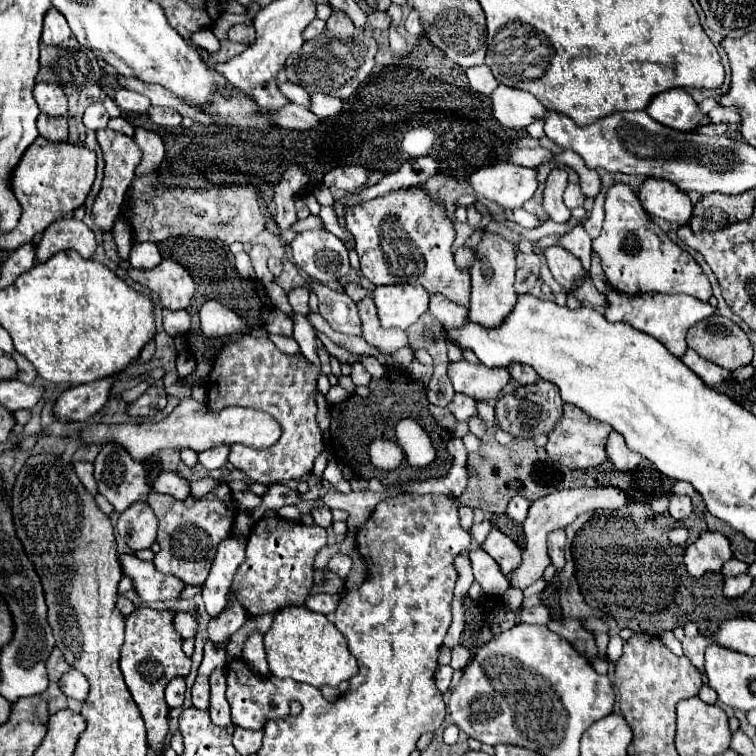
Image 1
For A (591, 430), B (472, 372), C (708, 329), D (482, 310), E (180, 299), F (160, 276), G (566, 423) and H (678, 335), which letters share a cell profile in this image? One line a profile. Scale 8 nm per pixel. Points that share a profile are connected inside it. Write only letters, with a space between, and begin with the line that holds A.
A G
B
C
D
E F
H

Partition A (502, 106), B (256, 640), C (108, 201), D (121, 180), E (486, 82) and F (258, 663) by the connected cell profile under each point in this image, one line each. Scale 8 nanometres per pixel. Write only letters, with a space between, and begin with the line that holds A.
A
B F
C D
E

